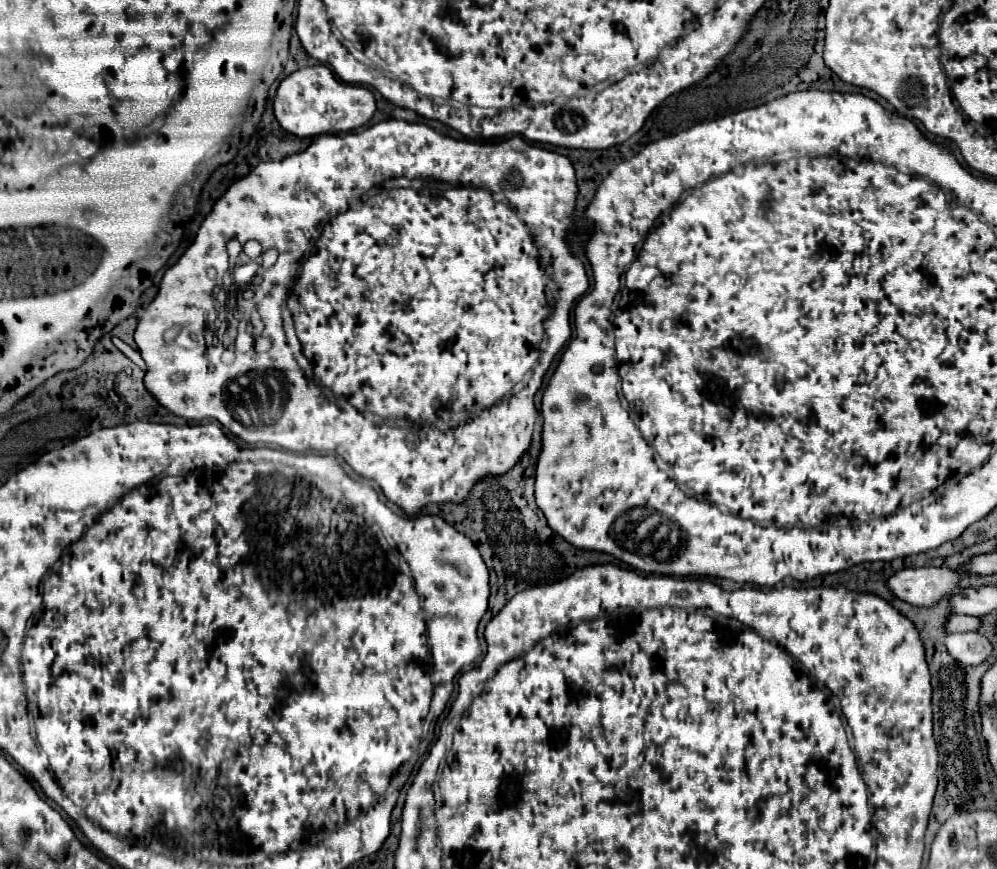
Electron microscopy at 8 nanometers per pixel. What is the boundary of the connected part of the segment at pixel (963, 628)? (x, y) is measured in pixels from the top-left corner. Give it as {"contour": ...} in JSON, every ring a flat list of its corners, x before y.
{"contour":[[953,614,953,618,947,620,947,632,967,632,967,630,979,630,981,628,981,618,973,616,963,616,963,614]]}

